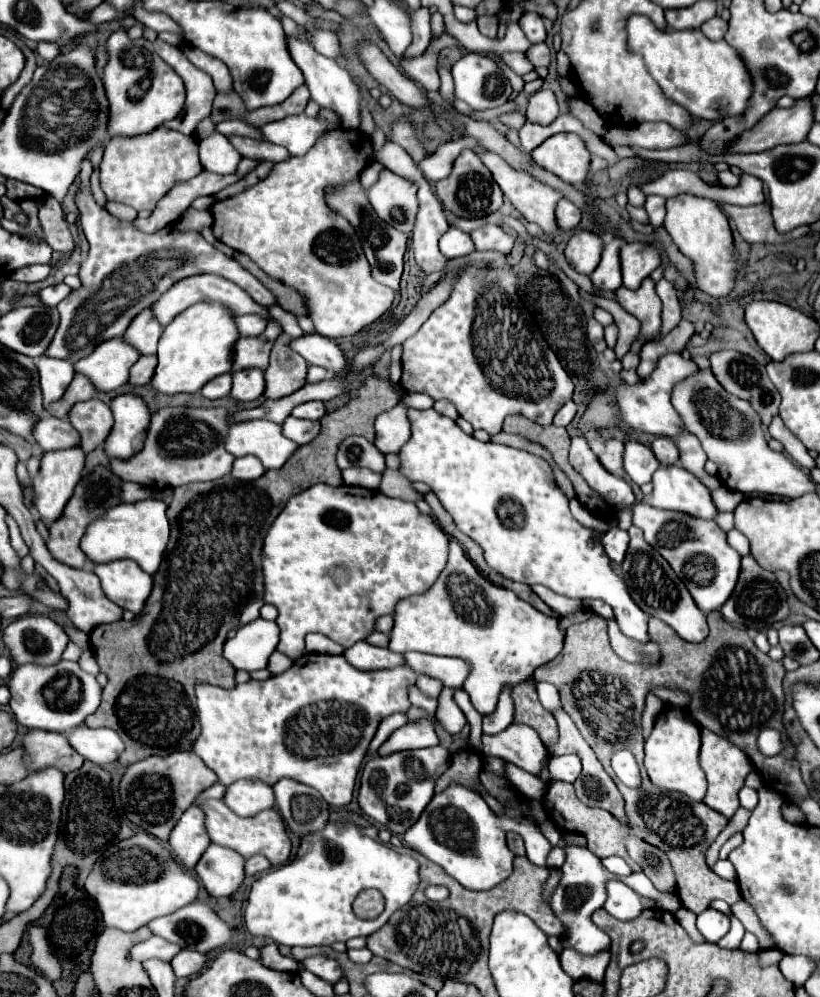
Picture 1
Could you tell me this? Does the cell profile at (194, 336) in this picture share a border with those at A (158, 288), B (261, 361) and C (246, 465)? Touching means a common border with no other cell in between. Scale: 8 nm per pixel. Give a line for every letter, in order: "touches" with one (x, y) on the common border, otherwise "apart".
A: apart
B: touches (231, 354)
C: apart

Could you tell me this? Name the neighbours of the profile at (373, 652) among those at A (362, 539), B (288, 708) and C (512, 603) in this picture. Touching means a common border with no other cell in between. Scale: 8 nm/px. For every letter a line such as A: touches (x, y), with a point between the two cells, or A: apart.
A: touches (355, 642)
B: touches (371, 669)
C: touches (393, 651)

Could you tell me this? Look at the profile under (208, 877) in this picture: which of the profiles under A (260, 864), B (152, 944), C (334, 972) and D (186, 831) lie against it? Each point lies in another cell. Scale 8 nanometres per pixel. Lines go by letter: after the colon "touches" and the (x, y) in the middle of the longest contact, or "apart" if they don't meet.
A: touches (244, 870)
B: apart
C: apart
D: touches (200, 856)

